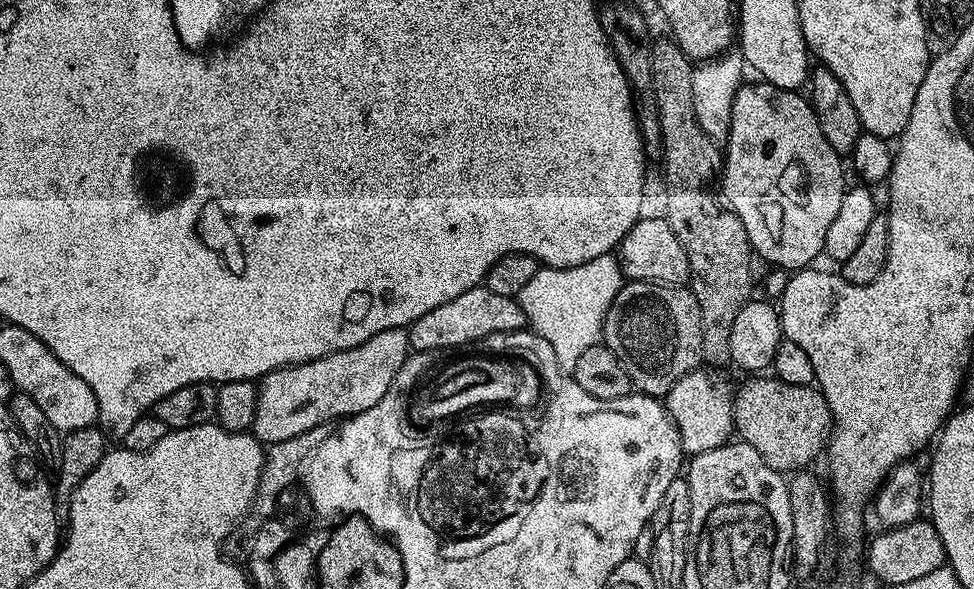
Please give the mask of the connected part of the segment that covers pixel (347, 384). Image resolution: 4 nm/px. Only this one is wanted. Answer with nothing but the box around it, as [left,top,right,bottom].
[250,328,409,446]

